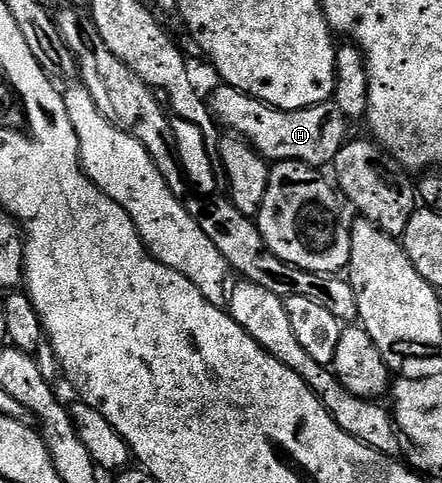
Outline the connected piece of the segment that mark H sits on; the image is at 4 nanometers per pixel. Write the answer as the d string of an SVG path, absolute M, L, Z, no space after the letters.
M219 84L208 99L215 120L237 137L251 143L269 162L301 161L315 167L331 166L338 151L349 140L350 122L334 101L308 109L286 112L238 91L231 85Z

